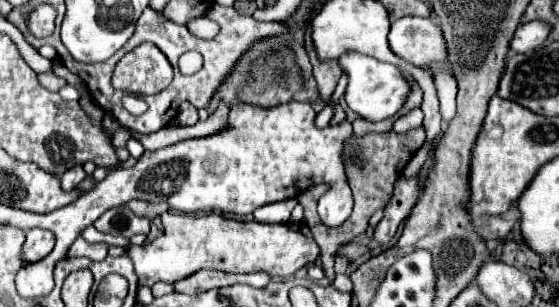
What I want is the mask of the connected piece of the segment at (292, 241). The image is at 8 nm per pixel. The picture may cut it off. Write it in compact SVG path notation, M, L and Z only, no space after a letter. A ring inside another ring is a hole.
M164 213L162 215L162 225L164 233L154 239L150 245L132 245L126 249L126 255L132 259L136 275L140 285L152 287L156 281L166 281L174 283L182 277L188 277L190 273L198 269L220 269L228 273L258 273L264 271L270 277L290 277L298 269L310 265L316 261L320 249L310 233L306 229L306 223L278 223L278 225L268 225L268 223L256 223L256 221L232 221L224 219L220 215L172 215Z

